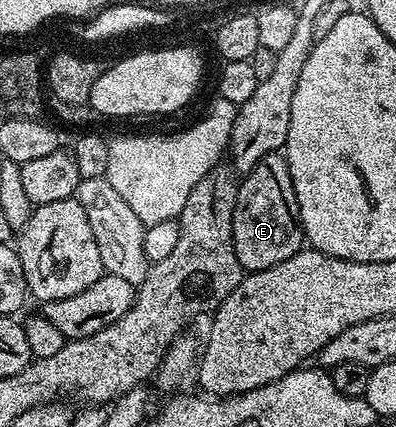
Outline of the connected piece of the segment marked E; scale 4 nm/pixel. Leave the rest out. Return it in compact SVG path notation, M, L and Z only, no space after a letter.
M284 153L268 154L251 168L251 172L240 179L233 213L233 243L235 256L239 256L242 271L266 270L283 260L291 260L303 248L305 232L301 229L301 215L297 213L297 197L291 184L291 172Z

